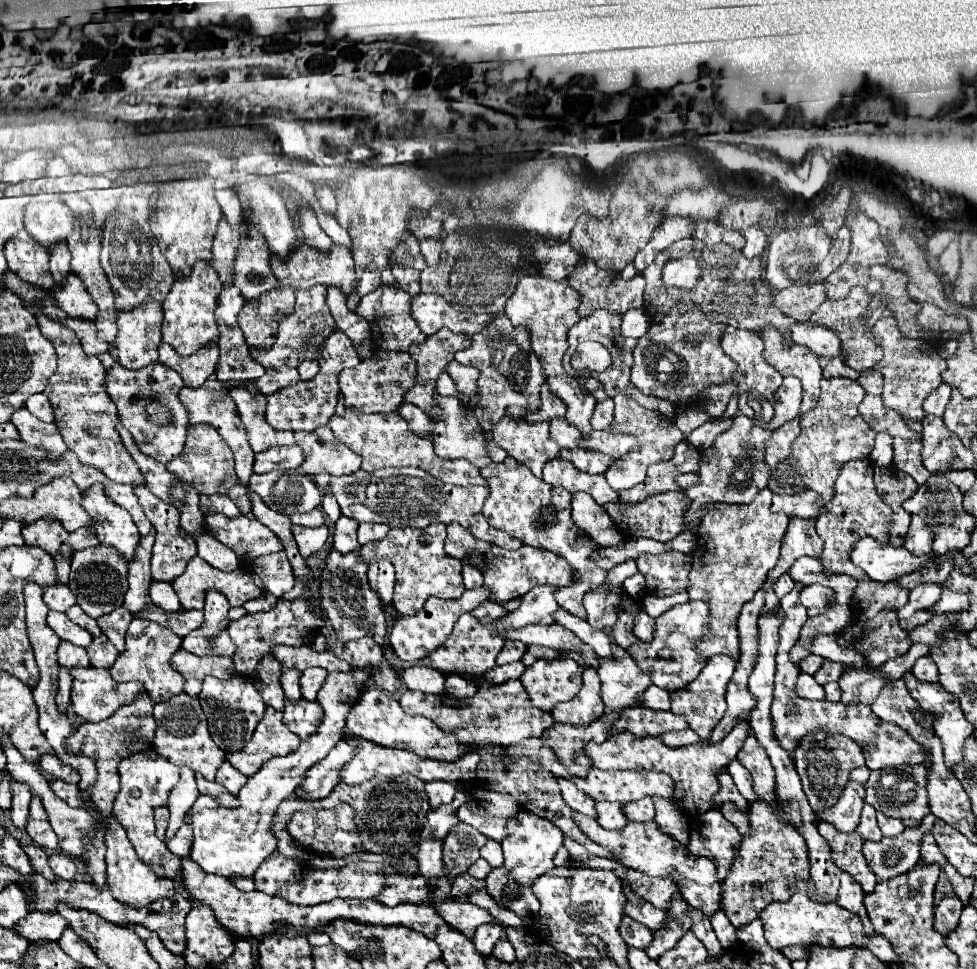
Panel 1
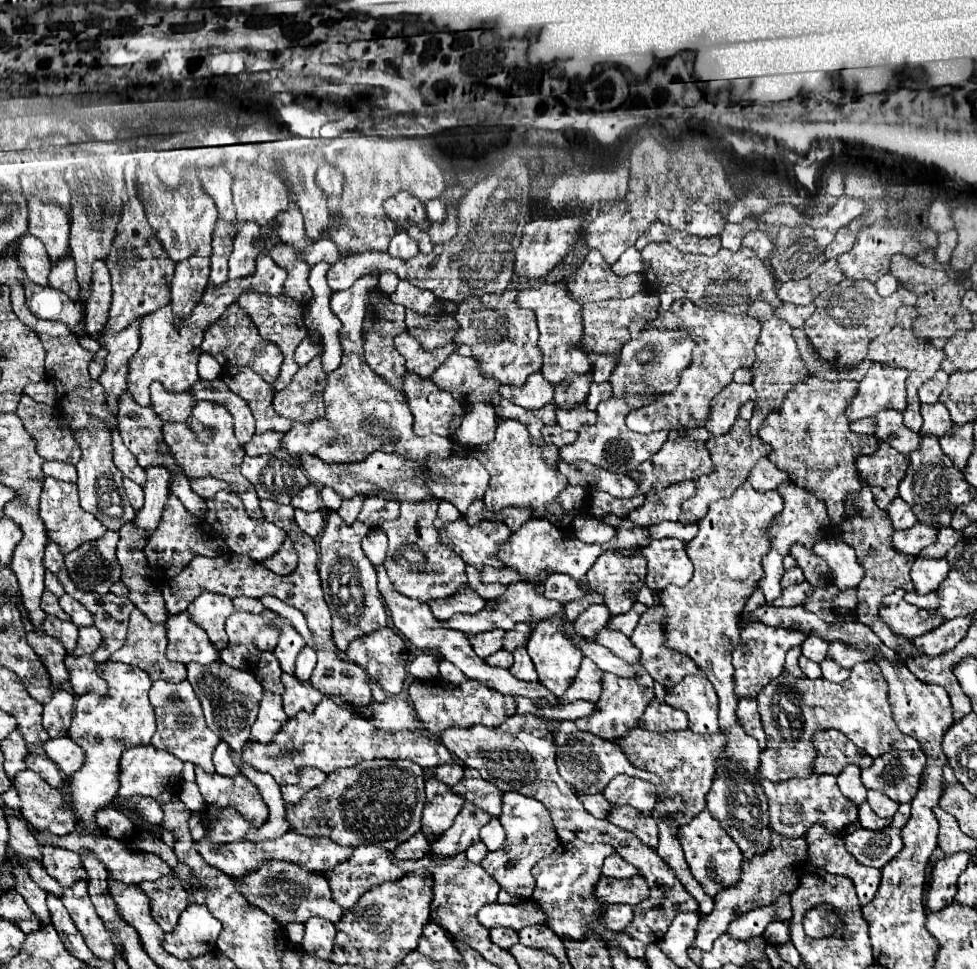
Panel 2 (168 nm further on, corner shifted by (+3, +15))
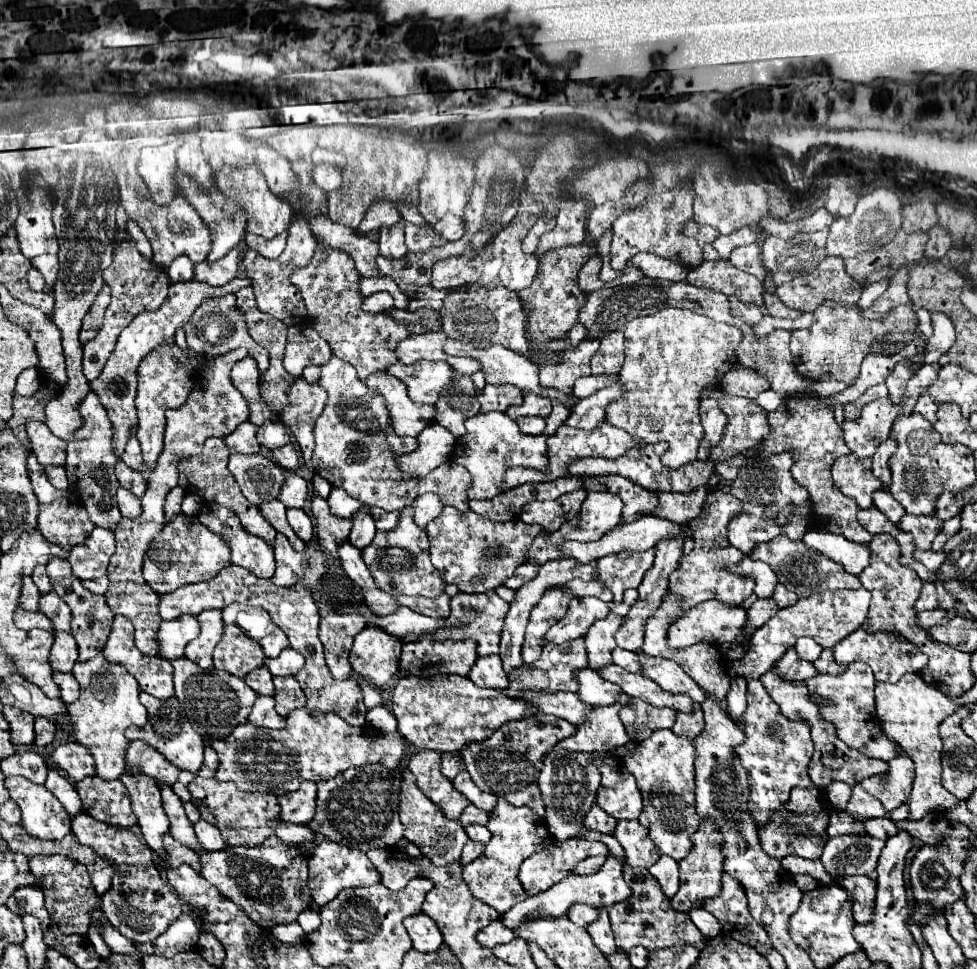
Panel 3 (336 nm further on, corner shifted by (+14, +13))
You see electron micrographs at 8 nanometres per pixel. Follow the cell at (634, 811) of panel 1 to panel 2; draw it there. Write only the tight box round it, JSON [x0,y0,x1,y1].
[604,775,656,813]

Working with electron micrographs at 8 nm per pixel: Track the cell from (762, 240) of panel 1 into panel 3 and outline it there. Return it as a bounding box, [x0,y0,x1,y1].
[729,243,767,281]

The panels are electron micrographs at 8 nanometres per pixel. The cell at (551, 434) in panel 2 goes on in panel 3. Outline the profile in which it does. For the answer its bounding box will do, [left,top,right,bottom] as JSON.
[517,417,545,435]

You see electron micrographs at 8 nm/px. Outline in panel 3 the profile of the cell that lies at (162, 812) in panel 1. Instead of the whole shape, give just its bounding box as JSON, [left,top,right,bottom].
[75,777,137,829]

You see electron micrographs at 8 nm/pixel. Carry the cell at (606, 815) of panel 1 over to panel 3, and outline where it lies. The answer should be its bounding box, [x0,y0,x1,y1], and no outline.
[615,821,661,867]

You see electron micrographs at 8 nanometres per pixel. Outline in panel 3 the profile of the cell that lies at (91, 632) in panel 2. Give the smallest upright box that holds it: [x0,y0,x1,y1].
[49,633,77,673]

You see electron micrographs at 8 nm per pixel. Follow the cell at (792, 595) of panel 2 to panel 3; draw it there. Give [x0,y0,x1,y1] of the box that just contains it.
[747,599,779,633]

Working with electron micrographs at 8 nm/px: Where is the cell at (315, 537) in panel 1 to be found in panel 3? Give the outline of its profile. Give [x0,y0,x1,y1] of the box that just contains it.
[287,509,313,543]

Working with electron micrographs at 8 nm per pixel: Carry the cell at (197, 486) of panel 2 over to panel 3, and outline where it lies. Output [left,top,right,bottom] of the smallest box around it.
[165,487,185,523]

